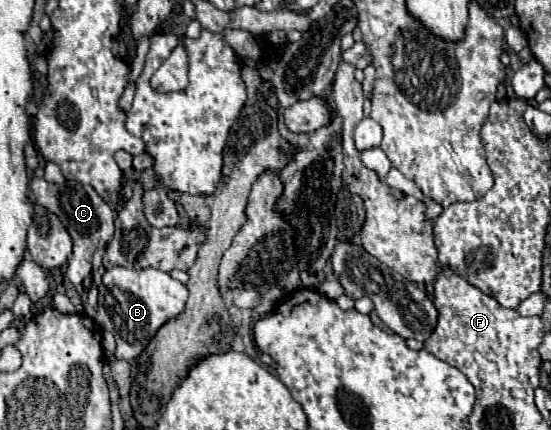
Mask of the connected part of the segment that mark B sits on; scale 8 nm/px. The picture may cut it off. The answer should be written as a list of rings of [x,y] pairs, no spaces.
[[[110,268],[102,276],[102,286],[98,288],[98,318],[96,322],[114,334],[116,338],[116,358],[134,360],[146,348],[146,344],[156,336],[158,328],[166,320],[176,318],[184,312],[188,300],[188,288],[174,280],[170,274],[146,268],[146,270],[128,270],[128,268]]]

